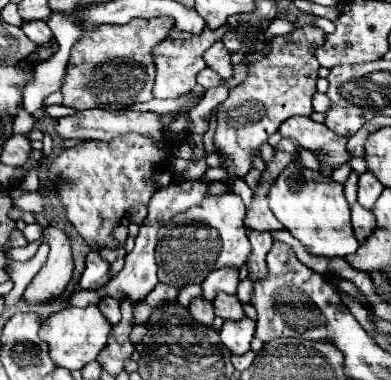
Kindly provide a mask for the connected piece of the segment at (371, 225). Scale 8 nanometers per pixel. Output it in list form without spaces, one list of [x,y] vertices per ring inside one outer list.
[[[359,204],[351,206],[351,216],[353,216],[355,238],[359,244],[363,244],[367,240],[367,236],[375,230],[375,216],[373,216],[373,212],[367,212],[365,208],[361,208]]]

